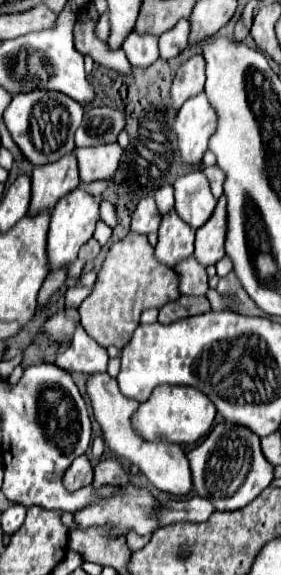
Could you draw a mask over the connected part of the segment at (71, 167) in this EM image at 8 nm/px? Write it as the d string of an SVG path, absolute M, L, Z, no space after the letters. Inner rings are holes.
M72 154L46 166L34 166L28 214L34 216L42 210L52 210L62 196L78 186L78 182L80 178L76 170L76 158L72 158Z

